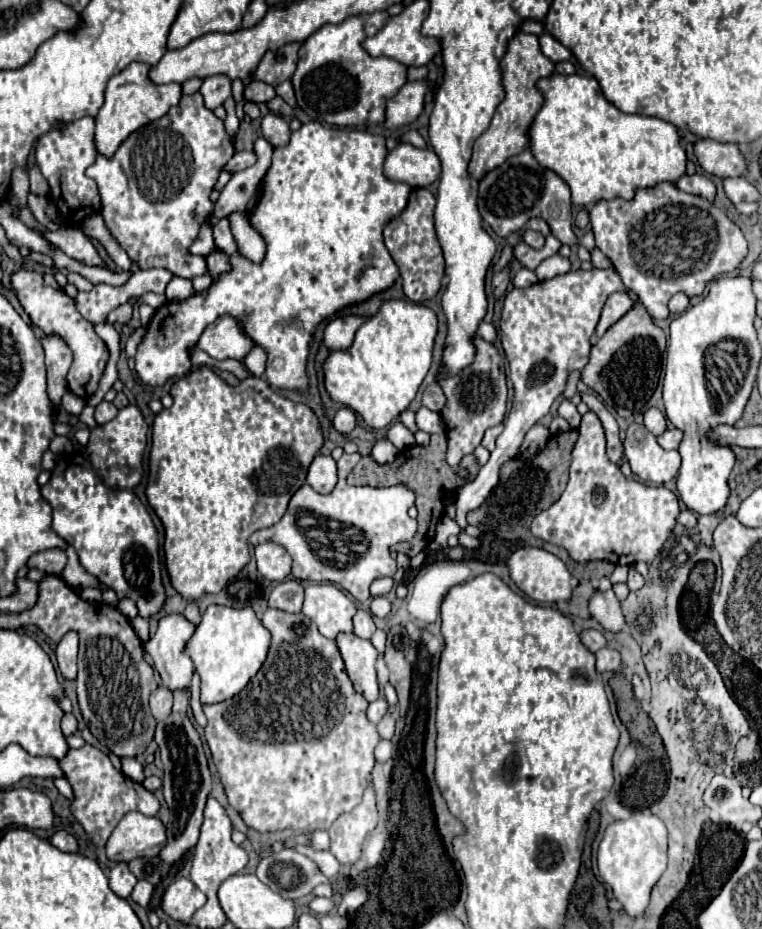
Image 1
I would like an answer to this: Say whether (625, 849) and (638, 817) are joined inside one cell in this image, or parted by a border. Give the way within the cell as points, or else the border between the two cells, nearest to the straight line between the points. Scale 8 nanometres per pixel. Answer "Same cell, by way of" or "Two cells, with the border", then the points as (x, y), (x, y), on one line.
Same cell, by way of (639, 838)

